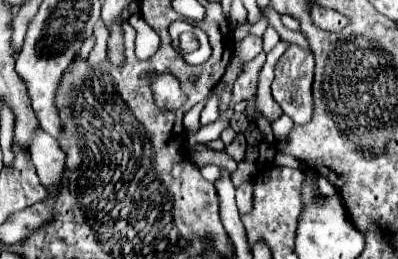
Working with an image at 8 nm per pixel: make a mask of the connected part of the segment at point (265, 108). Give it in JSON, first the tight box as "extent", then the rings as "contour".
{"extent":[246,44,288,122],"contour":[[[278,44],[266,58],[266,64],[260,70],[258,76],[258,90],[256,96],[246,100],[246,116],[250,122],[258,120],[258,118],[266,118],[266,120],[276,120],[282,116],[282,108],[278,106],[278,102],[272,98],[270,94],[270,82],[274,78],[274,64],[278,62],[278,58],[288,50],[288,44]]]}

